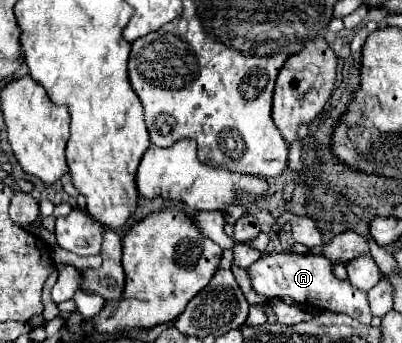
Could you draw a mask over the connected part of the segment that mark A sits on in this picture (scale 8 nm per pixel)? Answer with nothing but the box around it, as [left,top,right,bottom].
[247,253,371,325]

